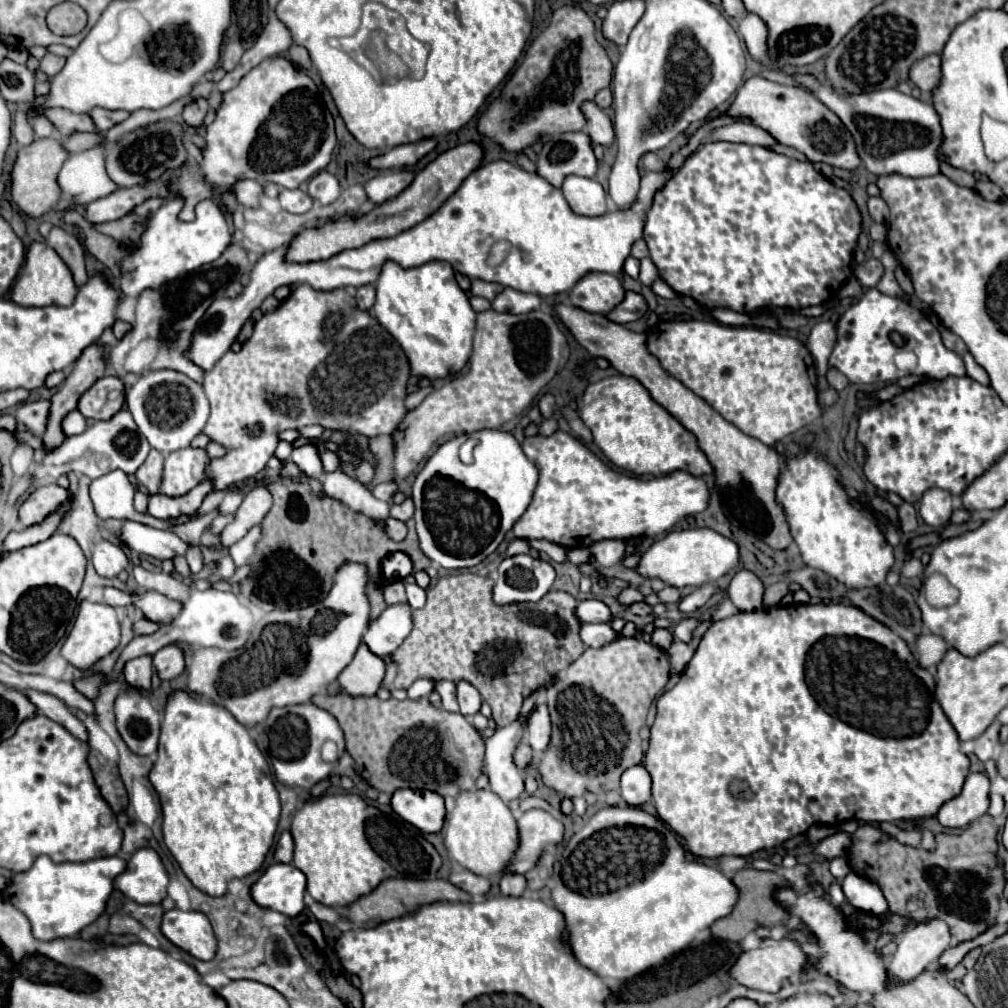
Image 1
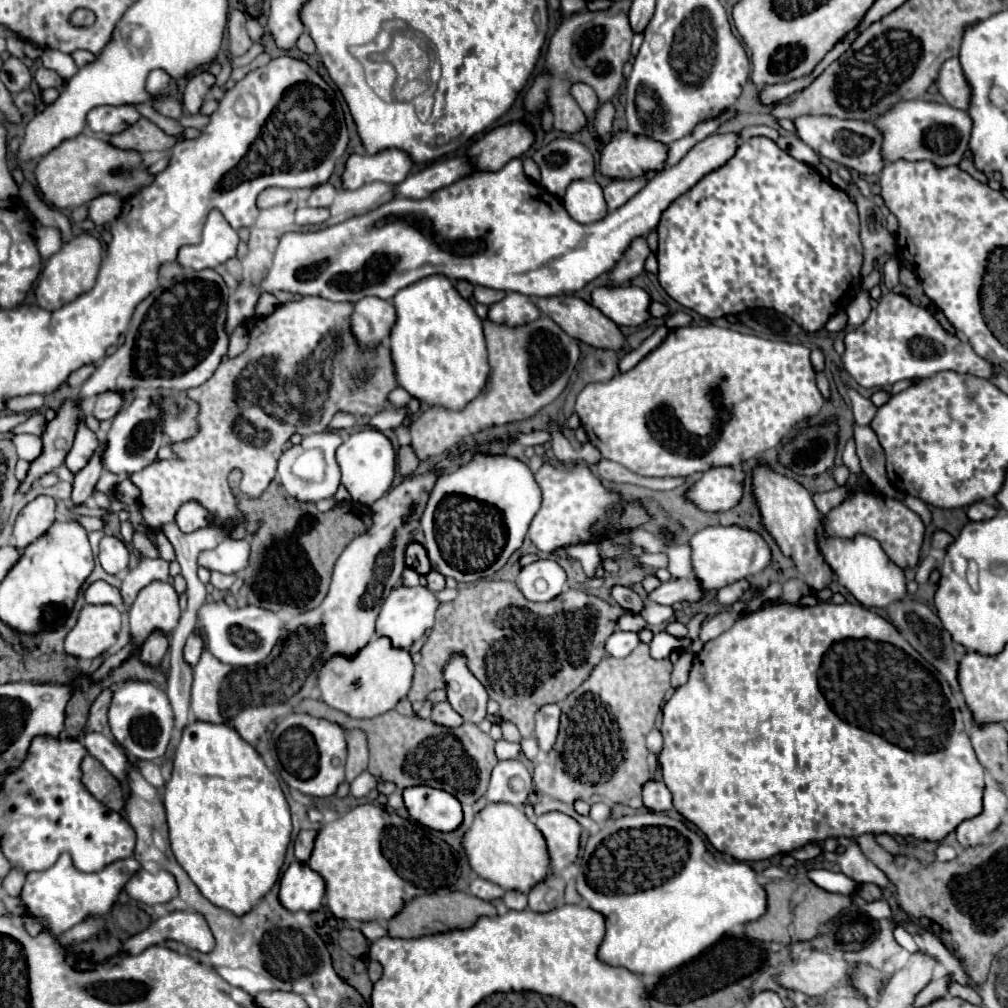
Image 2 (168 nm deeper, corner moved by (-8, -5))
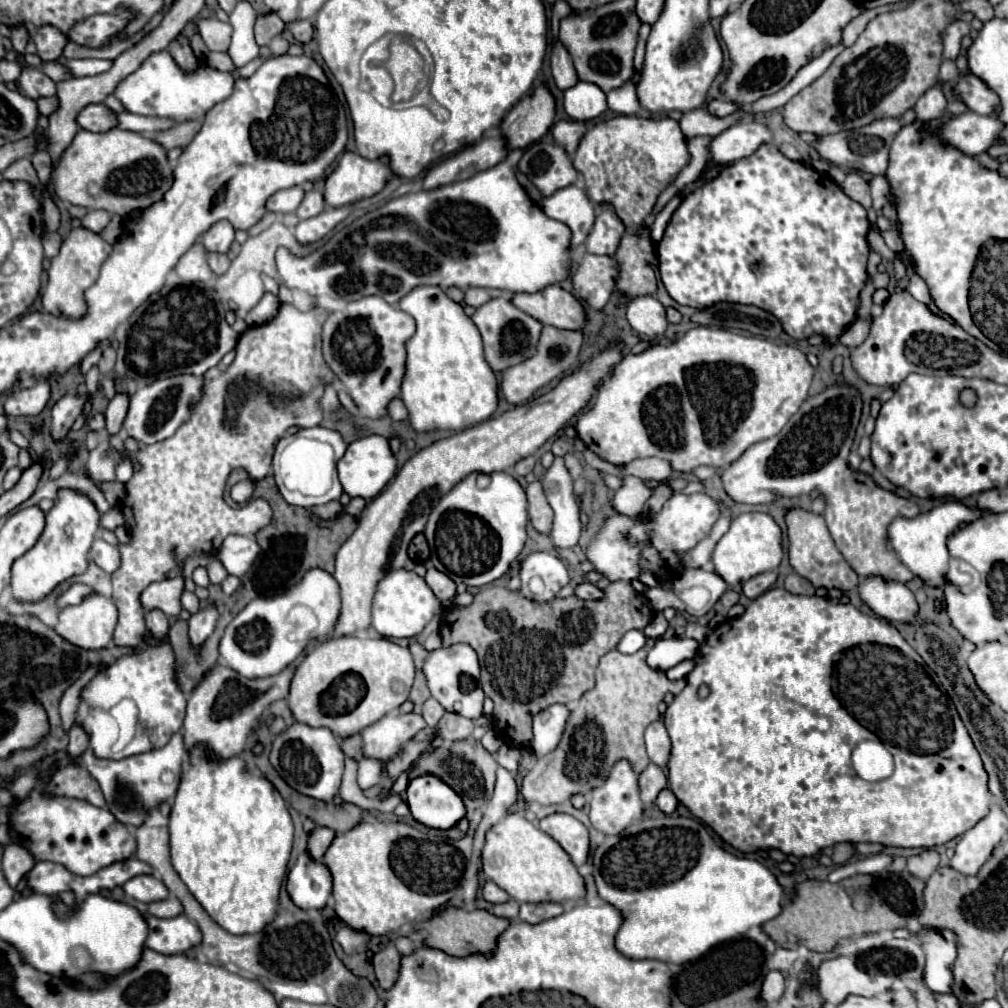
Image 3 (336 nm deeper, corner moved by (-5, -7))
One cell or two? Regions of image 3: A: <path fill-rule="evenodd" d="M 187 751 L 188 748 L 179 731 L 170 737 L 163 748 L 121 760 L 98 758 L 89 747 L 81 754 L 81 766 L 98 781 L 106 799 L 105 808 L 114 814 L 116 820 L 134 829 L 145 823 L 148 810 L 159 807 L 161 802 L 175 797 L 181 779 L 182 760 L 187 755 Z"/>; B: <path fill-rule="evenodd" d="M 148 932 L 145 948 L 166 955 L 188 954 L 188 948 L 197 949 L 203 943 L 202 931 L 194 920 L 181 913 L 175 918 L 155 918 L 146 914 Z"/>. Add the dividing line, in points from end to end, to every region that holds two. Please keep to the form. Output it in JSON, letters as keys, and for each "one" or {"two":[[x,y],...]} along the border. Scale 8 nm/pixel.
{"A":"one","B":"one"}

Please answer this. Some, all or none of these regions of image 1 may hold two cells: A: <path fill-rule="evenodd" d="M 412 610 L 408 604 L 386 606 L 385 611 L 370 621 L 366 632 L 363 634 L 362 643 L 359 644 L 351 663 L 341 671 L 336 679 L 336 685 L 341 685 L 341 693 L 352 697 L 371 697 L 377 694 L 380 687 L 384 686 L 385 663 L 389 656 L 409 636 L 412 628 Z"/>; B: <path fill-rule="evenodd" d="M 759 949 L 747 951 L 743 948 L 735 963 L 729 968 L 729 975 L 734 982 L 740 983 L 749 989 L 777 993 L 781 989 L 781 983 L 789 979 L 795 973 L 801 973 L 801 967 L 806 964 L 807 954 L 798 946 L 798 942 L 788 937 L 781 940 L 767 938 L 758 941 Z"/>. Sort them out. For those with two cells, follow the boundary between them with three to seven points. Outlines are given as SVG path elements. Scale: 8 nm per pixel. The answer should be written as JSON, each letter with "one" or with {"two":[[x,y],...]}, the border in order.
{"A":{"two":[[362,643],[374,654],[385,660]]},"B":"one"}

